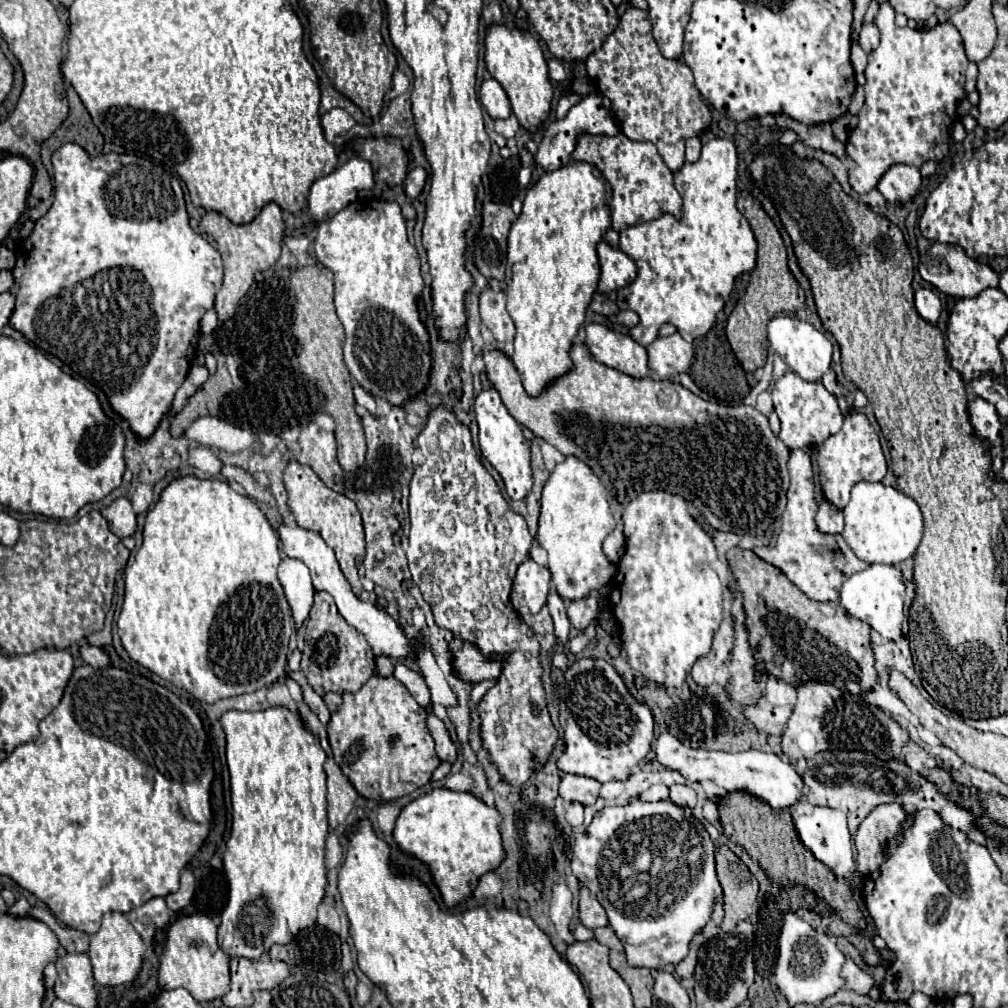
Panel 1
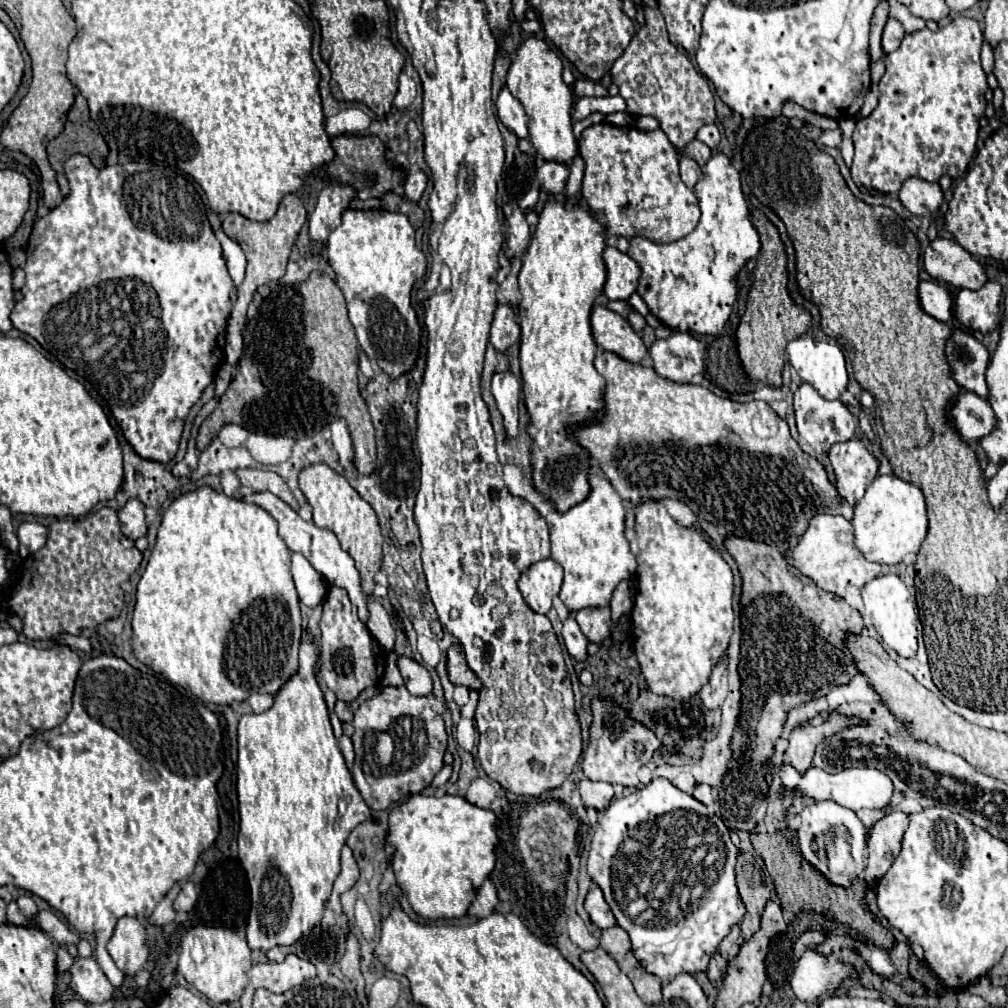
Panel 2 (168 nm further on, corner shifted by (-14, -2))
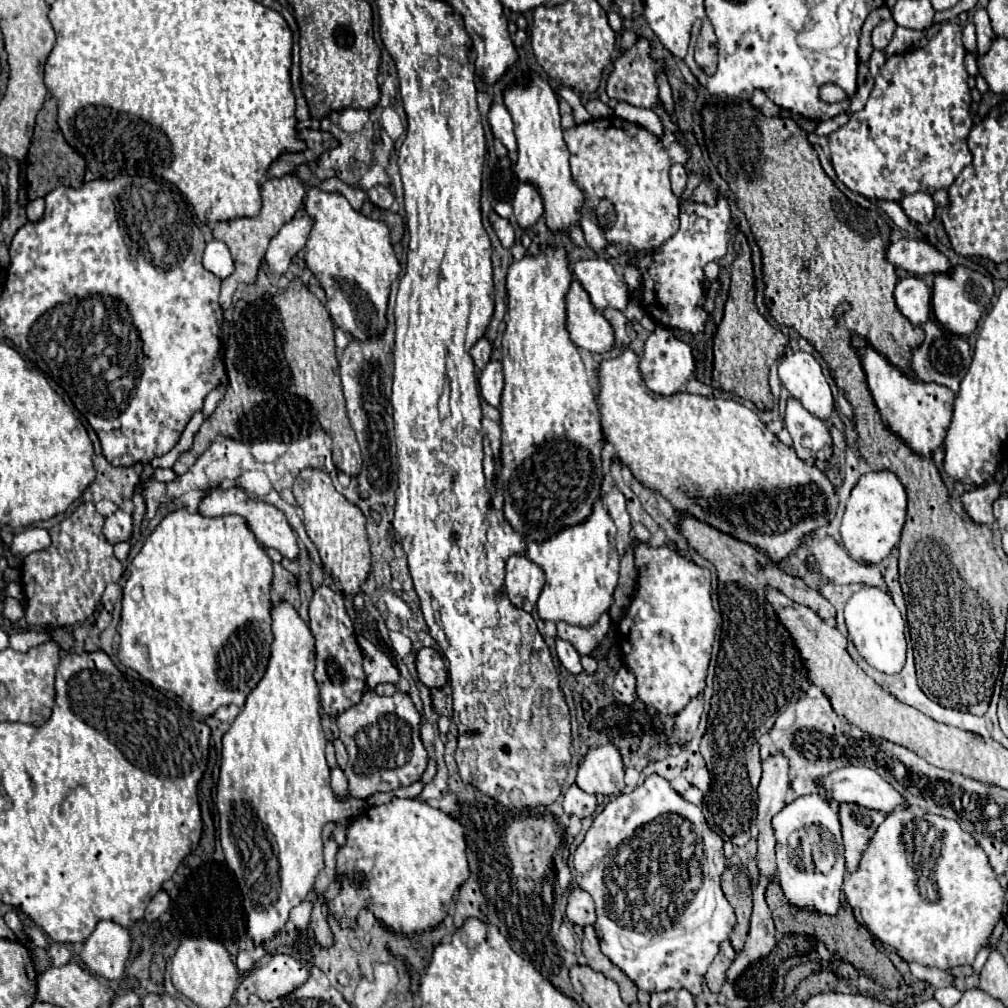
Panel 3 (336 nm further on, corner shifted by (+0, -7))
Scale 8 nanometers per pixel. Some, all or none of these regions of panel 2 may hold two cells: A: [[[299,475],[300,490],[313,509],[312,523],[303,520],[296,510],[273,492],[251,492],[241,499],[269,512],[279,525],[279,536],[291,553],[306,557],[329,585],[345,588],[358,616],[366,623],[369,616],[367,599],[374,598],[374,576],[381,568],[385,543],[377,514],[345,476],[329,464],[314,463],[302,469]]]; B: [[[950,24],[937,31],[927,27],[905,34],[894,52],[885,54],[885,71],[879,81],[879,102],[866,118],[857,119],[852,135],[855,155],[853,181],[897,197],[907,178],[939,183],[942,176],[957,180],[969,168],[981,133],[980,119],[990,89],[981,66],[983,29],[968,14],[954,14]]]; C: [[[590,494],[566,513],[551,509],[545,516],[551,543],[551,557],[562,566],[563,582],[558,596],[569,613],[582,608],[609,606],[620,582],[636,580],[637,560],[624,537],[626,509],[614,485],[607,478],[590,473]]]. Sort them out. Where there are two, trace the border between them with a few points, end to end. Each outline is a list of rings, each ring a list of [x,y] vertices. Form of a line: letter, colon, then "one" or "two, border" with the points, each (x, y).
A: two, border (312, 523), (330, 531), (352, 558), (359, 576), (361, 591), (366, 599)
B: one
C: one

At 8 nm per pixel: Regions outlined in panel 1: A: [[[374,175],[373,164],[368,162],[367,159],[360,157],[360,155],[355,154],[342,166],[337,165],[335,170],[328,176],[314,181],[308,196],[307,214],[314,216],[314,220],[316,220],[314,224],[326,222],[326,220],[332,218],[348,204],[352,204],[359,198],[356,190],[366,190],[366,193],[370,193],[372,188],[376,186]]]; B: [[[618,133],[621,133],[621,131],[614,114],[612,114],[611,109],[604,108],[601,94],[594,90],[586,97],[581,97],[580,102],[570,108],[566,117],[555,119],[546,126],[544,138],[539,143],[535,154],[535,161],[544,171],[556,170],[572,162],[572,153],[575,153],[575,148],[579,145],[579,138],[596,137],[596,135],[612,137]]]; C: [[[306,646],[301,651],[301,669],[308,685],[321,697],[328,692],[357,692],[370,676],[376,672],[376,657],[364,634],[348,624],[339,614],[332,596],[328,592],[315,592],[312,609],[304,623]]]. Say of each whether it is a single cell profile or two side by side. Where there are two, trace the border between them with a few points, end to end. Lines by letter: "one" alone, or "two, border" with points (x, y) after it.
A: one
B: one
C: one

